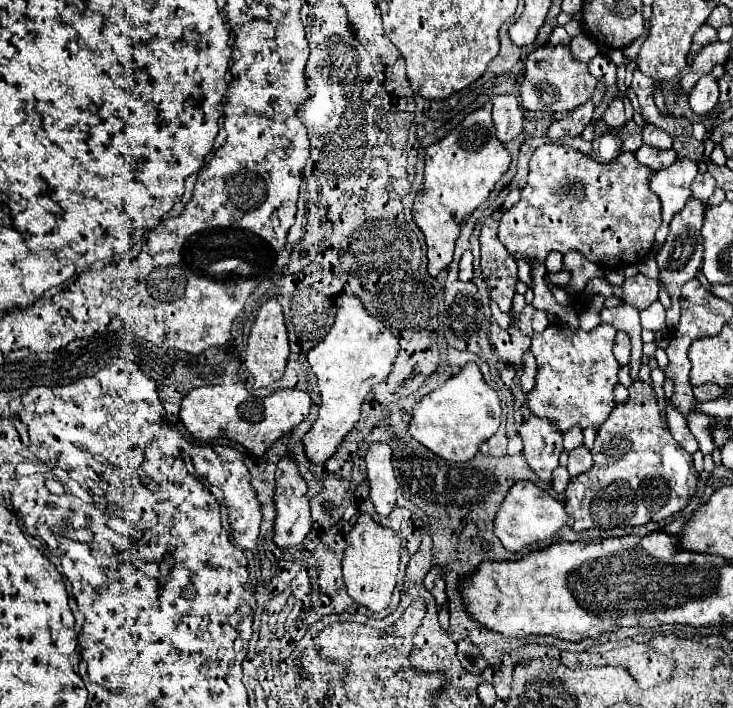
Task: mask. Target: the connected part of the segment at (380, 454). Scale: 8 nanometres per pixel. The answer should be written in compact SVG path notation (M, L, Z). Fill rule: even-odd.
M371 444L365 454L367 478L371 484L371 502L377 514L387 516L397 506L397 478L393 472L393 450L387 444Z

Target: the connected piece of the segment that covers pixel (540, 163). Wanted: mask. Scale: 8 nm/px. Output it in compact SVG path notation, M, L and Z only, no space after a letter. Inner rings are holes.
M543 144L531 156L527 184L521 188L521 200L503 212L499 220L499 240L515 258L527 262L543 262L549 250L561 254L577 250L587 260L605 268L623 268L623 262L641 262L651 252L655 232L661 226L661 202L657 194L649 190L649 172L651 170L637 162L631 152L621 152L613 162L599 164L571 146Z

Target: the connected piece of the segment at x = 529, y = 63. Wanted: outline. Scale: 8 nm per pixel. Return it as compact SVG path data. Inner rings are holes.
M543 46L525 58L525 80L519 88L519 94L525 110L573 112L593 96L595 88L597 78L589 74L587 64L577 64L571 60L569 46Z

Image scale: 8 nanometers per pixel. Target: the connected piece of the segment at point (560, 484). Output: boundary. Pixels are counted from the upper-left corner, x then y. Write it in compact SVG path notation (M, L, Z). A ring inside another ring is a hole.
M557 466L557 470L553 470L553 488L555 488L555 492L563 492L567 482L569 482L567 468L565 466Z

